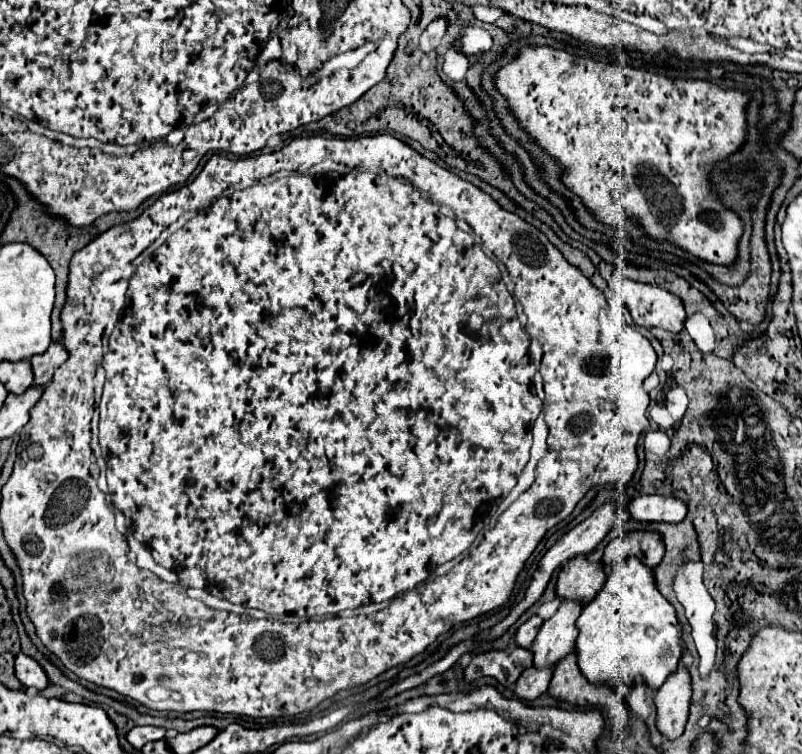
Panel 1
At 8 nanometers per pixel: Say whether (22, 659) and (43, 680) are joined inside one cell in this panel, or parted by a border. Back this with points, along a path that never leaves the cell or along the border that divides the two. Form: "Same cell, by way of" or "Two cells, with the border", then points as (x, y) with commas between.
Same cell, by way of (34, 669)

